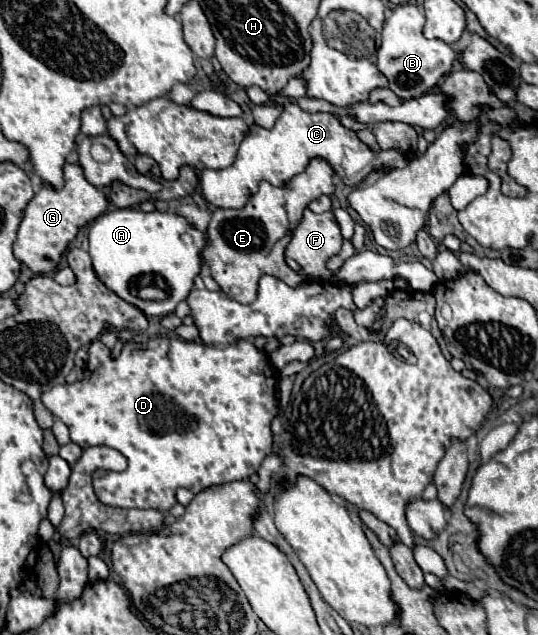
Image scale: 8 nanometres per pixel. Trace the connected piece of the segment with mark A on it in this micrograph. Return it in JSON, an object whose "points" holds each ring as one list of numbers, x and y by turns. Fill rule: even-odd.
{"points":[[119,208,101,214,89,228,89,256,99,280,121,296,125,302,137,306,145,316,173,314,179,302,187,300,193,290,193,278,203,266,203,244,207,234,197,230,187,218,173,212,143,212,139,208],[139,276,159,278,159,288,165,290,163,300,143,300,131,292,131,282]]}

